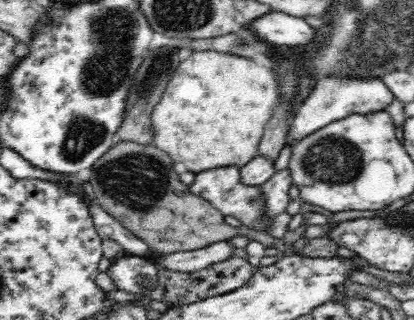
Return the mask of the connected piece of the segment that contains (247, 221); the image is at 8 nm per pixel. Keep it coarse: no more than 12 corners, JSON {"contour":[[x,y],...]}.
{"contour":[[237,166],[195,174],[192,195],[222,216],[265,230],[259,187],[239,182]]}

